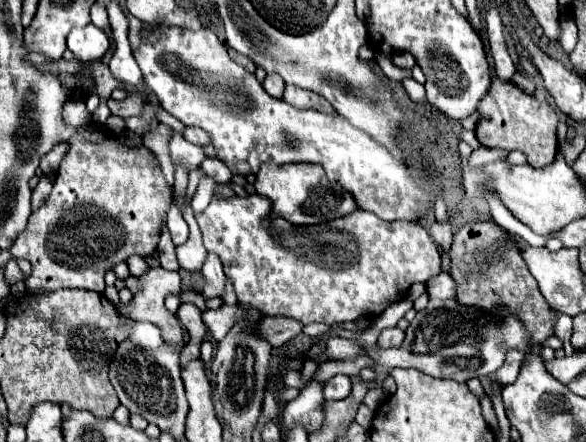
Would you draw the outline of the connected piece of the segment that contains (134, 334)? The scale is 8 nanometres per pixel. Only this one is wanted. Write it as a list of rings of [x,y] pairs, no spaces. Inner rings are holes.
[[[119,313],[119,317],[129,327],[127,339],[133,341],[135,345],[141,345],[143,349],[159,349],[163,345],[163,335],[161,335],[159,327],[155,327],[153,323],[137,321],[137,319],[131,319],[129,315],[123,315],[123,313]]]

